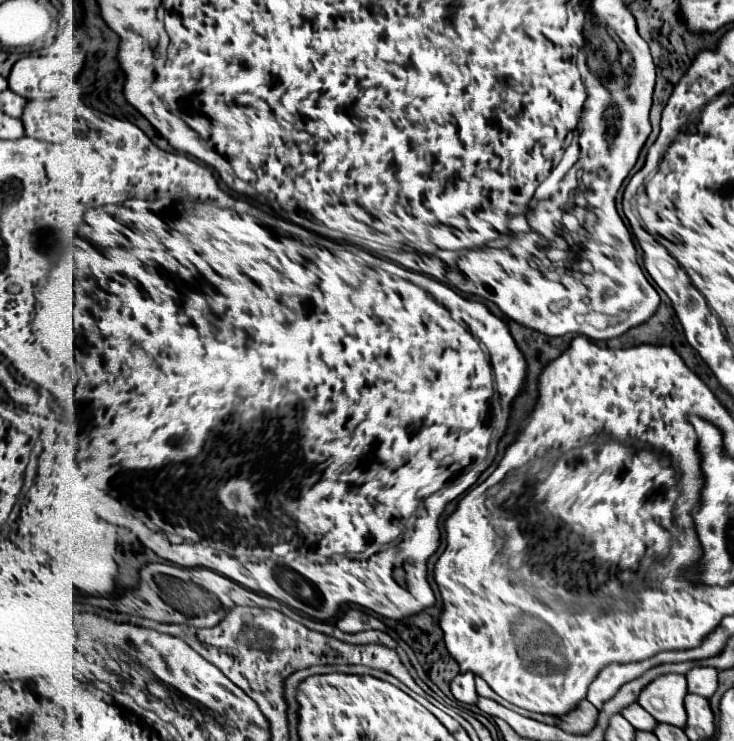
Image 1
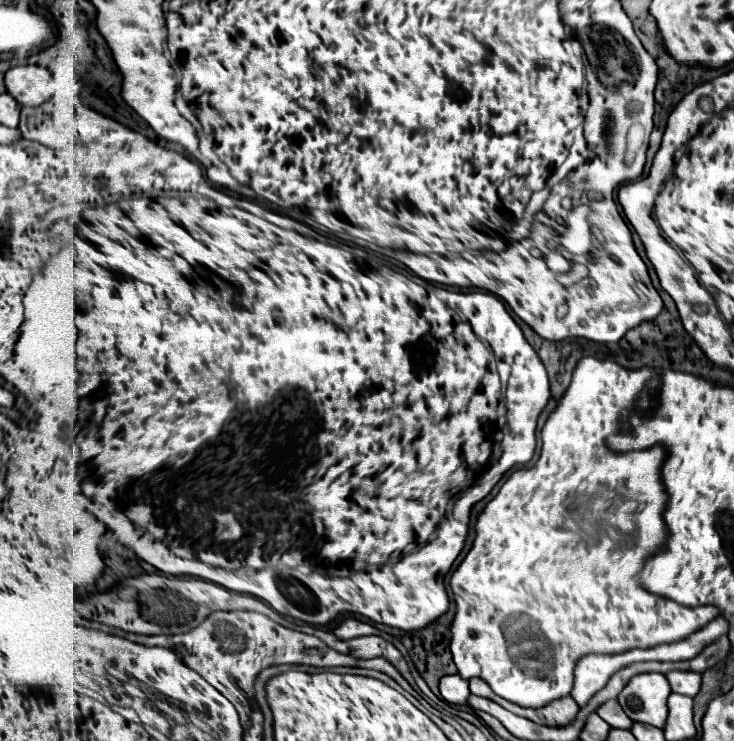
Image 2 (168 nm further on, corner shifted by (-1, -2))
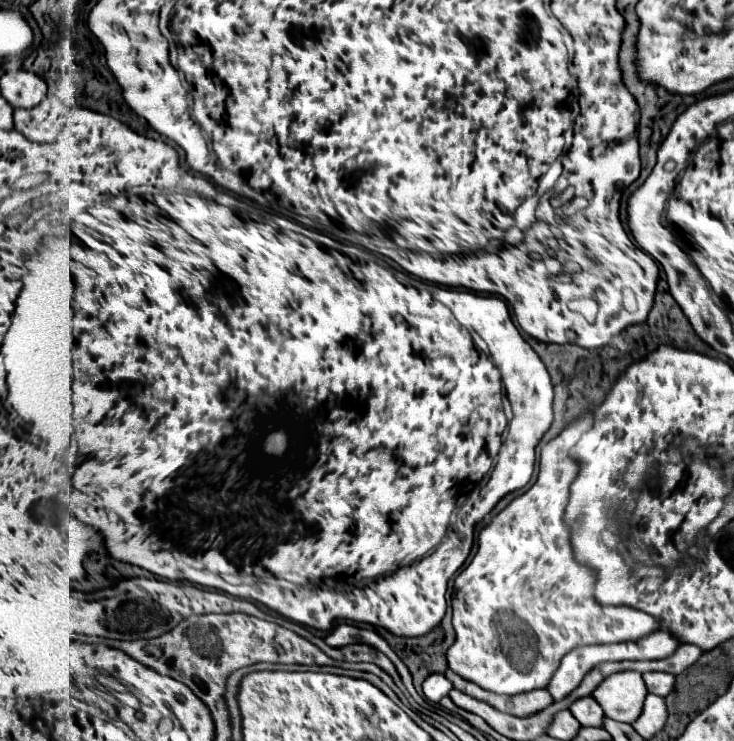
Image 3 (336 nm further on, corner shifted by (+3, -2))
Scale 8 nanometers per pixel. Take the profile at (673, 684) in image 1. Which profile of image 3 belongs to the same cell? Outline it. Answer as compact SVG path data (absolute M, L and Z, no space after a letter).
M620 671L602 681L592 697L602 705L606 717L622 723L632 723L640 717L644 697L648 695L642 673Z

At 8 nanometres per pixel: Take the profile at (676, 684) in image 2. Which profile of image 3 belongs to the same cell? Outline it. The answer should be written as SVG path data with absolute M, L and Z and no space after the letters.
M644 673L644 681L648 685L648 693L666 697L676 683L676 675L672 673Z

